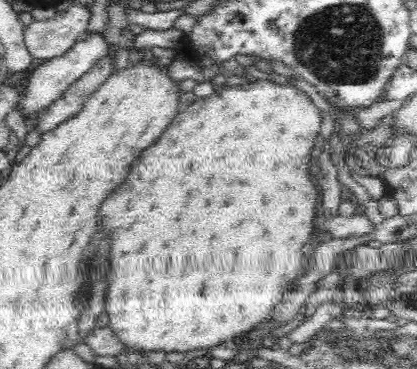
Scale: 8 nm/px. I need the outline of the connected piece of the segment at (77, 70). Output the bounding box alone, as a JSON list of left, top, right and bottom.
[20,29,117,117]

